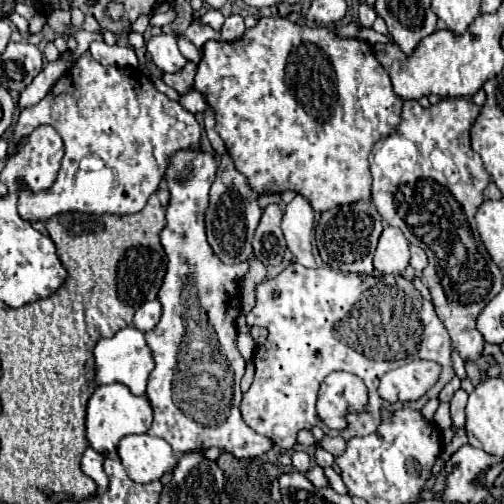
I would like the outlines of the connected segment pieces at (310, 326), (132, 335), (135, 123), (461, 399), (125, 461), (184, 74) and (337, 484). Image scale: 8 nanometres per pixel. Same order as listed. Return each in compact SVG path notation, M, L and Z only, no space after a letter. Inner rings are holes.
M300 263L288 265L276 279L262 281L256 287L256 305L246 315L248 327L262 325L268 329L268 339L262 345L260 351L254 353L254 365L256 375L252 381L252 387L242 397L242 419L248 427L252 427L256 433L266 435L276 445L290 449L296 443L296 433L300 429L312 429L312 425L320 425L326 435L336 435L336 431L330 431L324 423L320 423L320 417L316 415L316 395L318 387L324 381L326 375L332 371L350 371L356 377L364 381L368 387L368 411L360 415L348 415L348 429L352 431L350 437L356 435L368 435L376 429L380 423L380 409L384 407L384 399L378 395L378 381L386 371L392 371L404 363L418 359L418 345L424 343L424 359L436 361L442 365L440 379L436 385L426 393L426 401L430 397L436 397L440 389L452 379L452 345L450 335L444 327L444 323L434 313L432 303L424 301L412 281L400 277L400 275L386 275L386 277L358 277L358 275L344 275L338 269L330 267L316 267L306 269ZM272 291L278 291L278 299L272 297Z
M124 327L114 337L100 339L94 349L94 357L96 357L96 383L98 385L118 381L118 383L128 385L134 395L144 395L148 375L152 373L152 367L156 367L156 363L152 359L152 351L140 329Z
M84 53L40 103L22 109L12 149L38 125L52 125L62 137L66 153L58 179L50 189L44 193L20 191L18 213L28 221L48 221L66 211L138 213L164 181L172 151L200 151L202 137L196 117L160 93L140 69L102 65L90 53Z
M458 389L450 401L450 415L454 427L464 427L464 407L468 401L468 393L464 389Z
M126 435L118 445L120 461L128 477L136 483L160 481L164 473L172 473L178 457L172 447L160 439L142 435Z
M188 63L180 73L164 73L164 83L172 89L176 89L180 95L188 93L192 89L192 83L194 83L194 75L196 75L196 63Z
M326 467L326 469L324 469L324 475L326 475L330 487L332 487L336 493L342 493L342 495L346 493L346 485L342 483L342 477L340 477L332 467Z

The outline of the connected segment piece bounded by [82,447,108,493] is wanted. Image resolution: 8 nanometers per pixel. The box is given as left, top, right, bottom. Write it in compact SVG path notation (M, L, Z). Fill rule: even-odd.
M92 447L86 449L86 453L82 457L82 471L96 481L98 493L108 489L108 477L106 477L106 473L102 469L102 453L100 451L96 451Z

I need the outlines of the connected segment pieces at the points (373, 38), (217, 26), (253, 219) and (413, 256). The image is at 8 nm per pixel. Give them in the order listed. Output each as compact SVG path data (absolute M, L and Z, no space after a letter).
M360 29L360 35L358 37L362 41L366 41L366 43L370 43L370 45L374 45L374 43L388 43L388 37L386 35L380 35L380 33L372 31L372 29Z
M208 9L208 13L206 13L206 15L202 15L200 23L210 25L214 31L220 31L220 29L222 29L222 25L224 25L224 17L222 17L222 13L220 13L218 9Z
M228 153L222 155L216 181L212 183L210 189L210 207L206 211L206 237L214 255L228 265L246 261L248 255L252 253L252 237L260 223L260 217L262 211L258 207L256 193L246 185L244 175L234 169L230 155Z
M410 245L410 265L420 273L424 267L426 267L426 253L420 249L420 247L416 247L416 245Z

